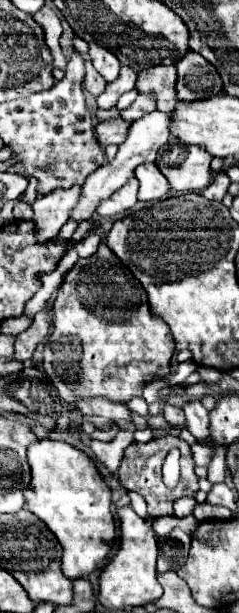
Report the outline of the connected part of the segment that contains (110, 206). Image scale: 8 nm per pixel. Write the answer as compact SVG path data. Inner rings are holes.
M132 176L120 190L116 190L108 200L104 200L98 206L100 216L116 216L136 204L136 192L138 192L138 180Z

